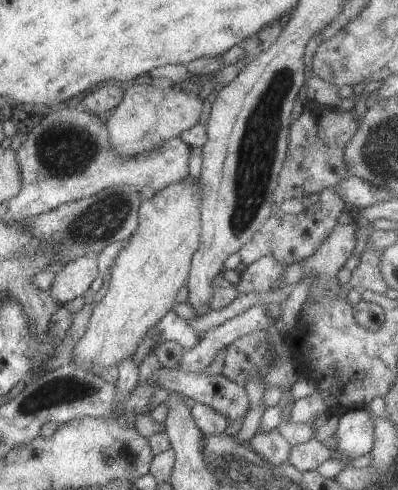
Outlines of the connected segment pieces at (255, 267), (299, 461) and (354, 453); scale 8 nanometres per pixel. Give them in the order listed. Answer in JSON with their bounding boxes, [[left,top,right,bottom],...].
[[233,255,286,294],[287,438,331,471],[333,406,374,462]]

